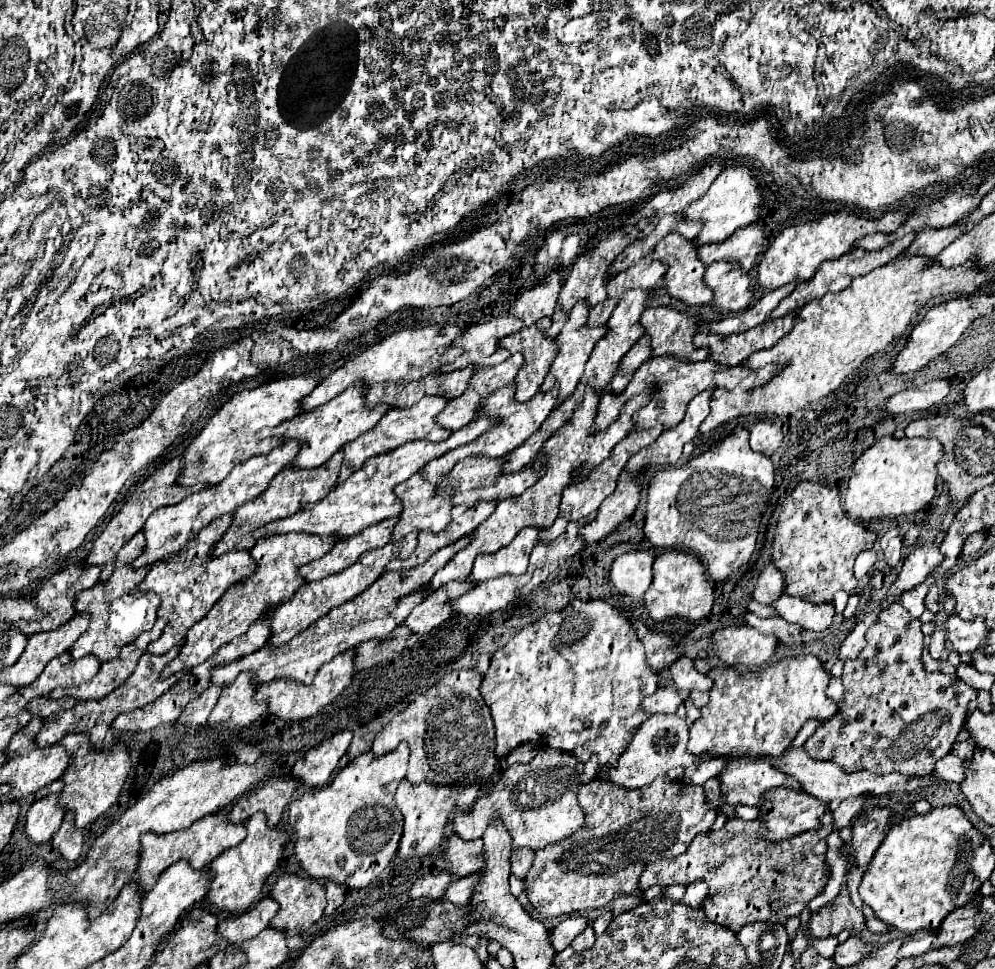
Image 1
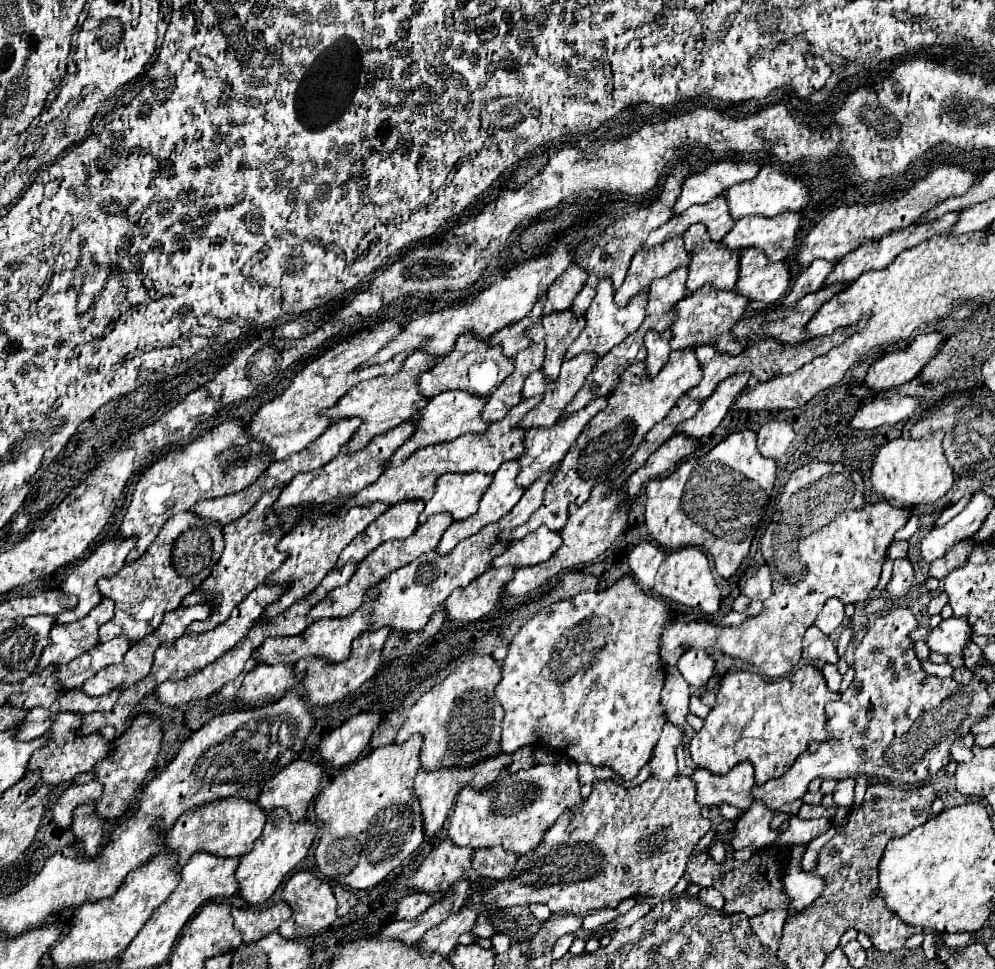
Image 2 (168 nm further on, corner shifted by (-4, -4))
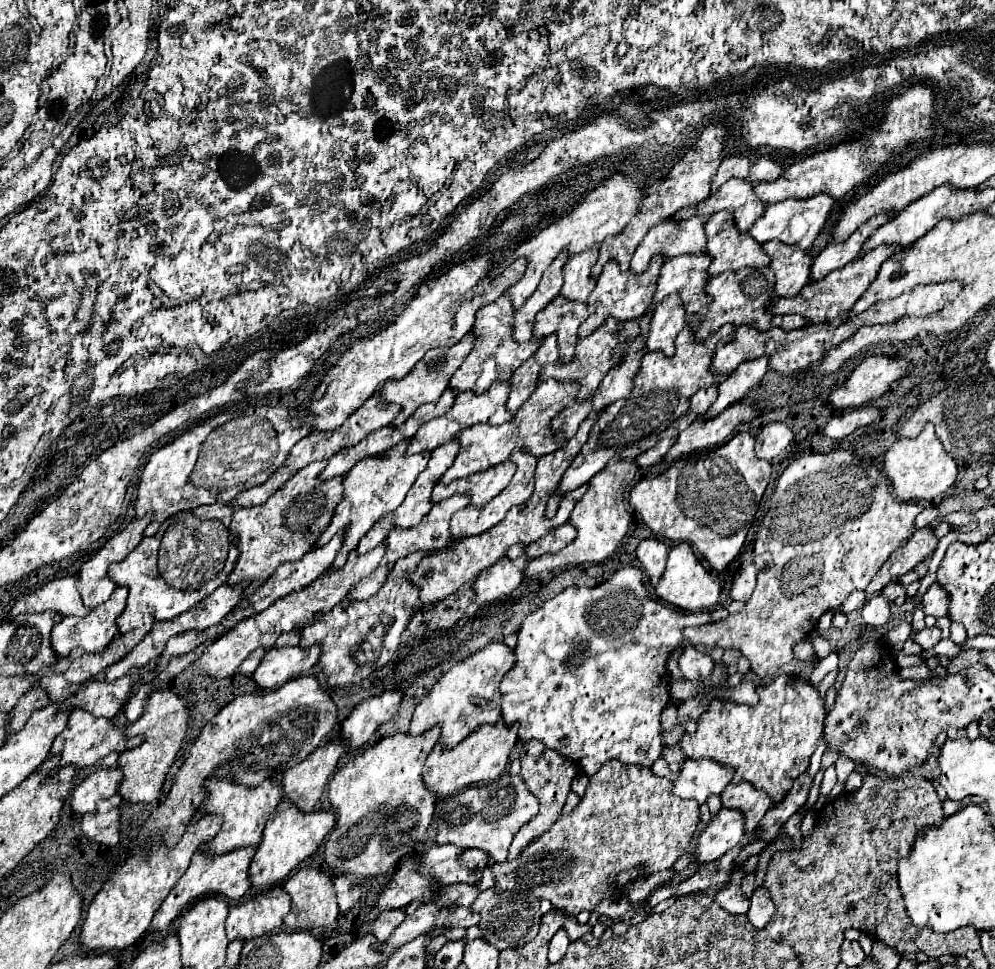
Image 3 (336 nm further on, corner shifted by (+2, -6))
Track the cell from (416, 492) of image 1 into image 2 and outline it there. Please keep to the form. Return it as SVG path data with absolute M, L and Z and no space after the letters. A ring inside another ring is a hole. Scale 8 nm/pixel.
M445 473L437 479L437 491L431 501L427 501L419 523L427 521L431 515L449 511L453 519L469 519L477 513L477 505L491 485L493 475L485 473Z

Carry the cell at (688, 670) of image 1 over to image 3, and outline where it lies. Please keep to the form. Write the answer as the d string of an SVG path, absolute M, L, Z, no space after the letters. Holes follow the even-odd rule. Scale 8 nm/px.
M685 647L681 657L679 657L679 669L685 679L689 681L699 681L711 675L715 663L707 653L701 653L693 647Z

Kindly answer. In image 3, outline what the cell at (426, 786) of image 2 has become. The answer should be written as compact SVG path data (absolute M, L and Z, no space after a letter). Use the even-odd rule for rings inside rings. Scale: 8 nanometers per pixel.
M499 721L499 725L483 725L475 735L469 735L467 741L459 743L459 747L451 751L443 751L439 745L429 753L423 767L423 783L437 799L449 799L459 793L463 787L481 781L495 781L507 767L509 753L517 743L517 727L507 727Z

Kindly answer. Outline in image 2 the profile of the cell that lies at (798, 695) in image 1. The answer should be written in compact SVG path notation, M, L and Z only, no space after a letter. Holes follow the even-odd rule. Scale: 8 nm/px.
M803 665L801 669L777 681L765 681L763 677L755 673L729 671L721 679L721 687L719 687L717 703L713 711L707 715L703 729L693 737L689 745L691 759L695 761L697 767L703 767L721 775L729 773L737 763L749 761L755 765L755 785L763 785L769 779L781 777L795 763L795 759L807 749L809 741L827 739L825 705L833 701L835 697L837 695L827 689L821 671L813 665Z

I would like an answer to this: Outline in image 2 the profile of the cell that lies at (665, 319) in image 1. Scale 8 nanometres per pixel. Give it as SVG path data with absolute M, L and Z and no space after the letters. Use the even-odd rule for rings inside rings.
M703 285L701 289L697 289L693 295L685 297L683 301L677 303L675 313L677 319L673 321L671 329L673 329L673 339L671 339L671 349L685 349L691 345L725 345L729 355L737 355L745 349L745 345L741 345L741 341L733 341L733 335L729 333L729 329L733 329L733 325L743 317L743 313L749 307L749 297L737 293L737 289L733 291L719 291L713 289L713 285Z

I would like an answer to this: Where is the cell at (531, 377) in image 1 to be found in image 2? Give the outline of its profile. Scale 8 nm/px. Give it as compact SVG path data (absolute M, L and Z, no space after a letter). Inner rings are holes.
M567 309L567 311L549 313L527 329L527 337L533 343L545 341L545 345L547 345L543 373L549 379L555 379L559 375L561 363L565 361L567 347L579 337L583 325L585 325L585 319L577 317L573 311Z

